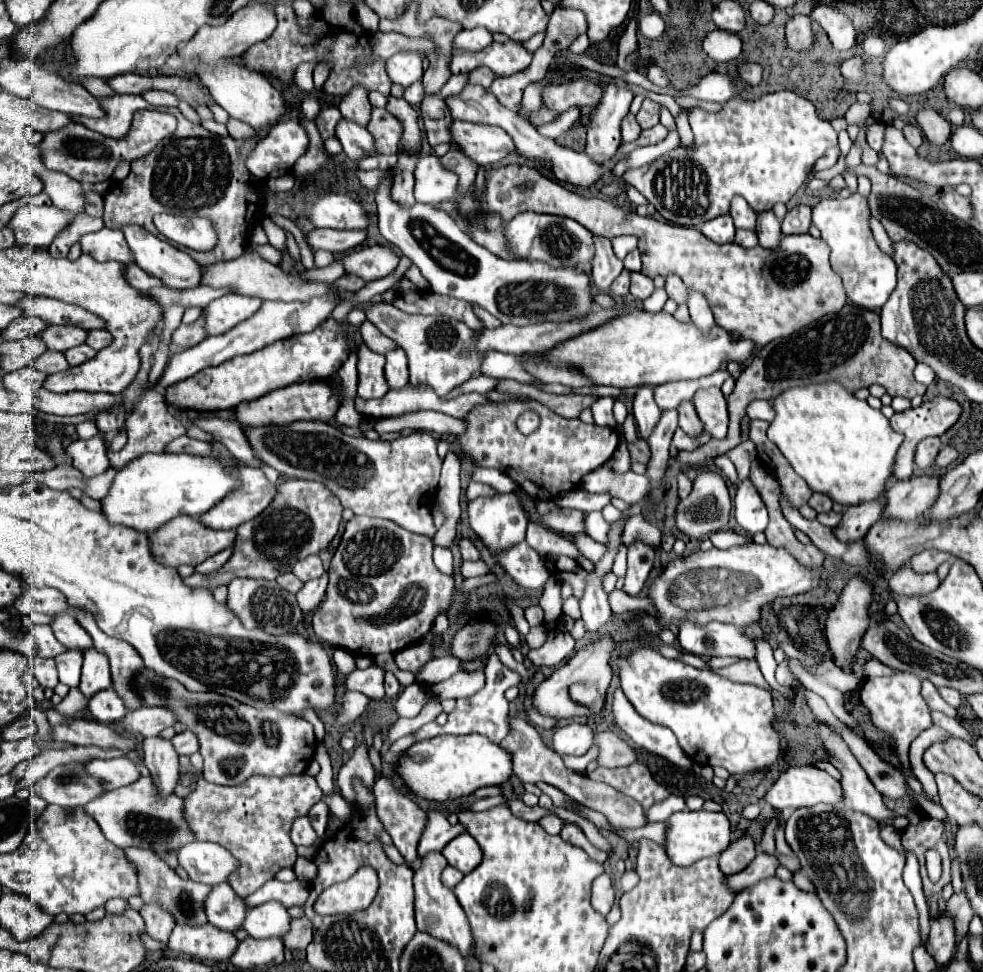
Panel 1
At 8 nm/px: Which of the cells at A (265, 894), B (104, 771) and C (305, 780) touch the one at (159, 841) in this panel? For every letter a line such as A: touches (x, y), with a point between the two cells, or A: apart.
A: apart
B: touches (125, 785)
C: touches (188, 822)

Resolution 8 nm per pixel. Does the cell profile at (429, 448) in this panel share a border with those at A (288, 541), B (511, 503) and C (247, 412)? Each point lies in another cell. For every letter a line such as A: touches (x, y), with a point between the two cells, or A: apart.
A: touches (318, 482)
B: apart
C: touches (286, 423)

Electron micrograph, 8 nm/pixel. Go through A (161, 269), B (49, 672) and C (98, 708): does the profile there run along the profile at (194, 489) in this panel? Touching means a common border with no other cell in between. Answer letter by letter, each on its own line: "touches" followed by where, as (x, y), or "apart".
A: apart
B: apart
C: apart

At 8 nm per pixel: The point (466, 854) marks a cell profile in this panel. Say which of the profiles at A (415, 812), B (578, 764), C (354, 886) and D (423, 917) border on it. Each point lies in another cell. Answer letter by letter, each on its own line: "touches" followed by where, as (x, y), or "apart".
A: apart
B: apart
C: apart
D: touches (445, 857)

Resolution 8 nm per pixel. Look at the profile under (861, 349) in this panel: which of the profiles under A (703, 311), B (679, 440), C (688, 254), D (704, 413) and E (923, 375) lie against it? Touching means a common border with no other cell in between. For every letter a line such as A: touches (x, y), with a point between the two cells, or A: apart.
A: apart
B: touches (697, 447)
C: touches (804, 326)
D: touches (728, 423)
E: touches (916, 378)

